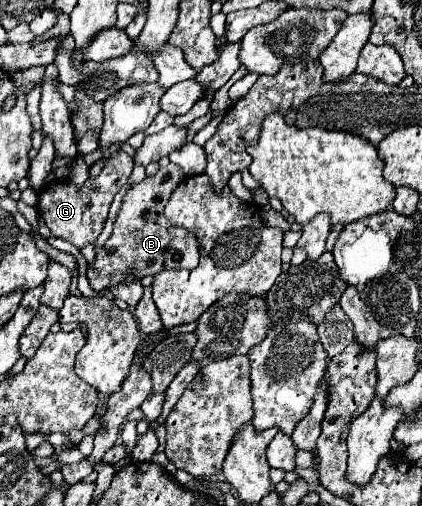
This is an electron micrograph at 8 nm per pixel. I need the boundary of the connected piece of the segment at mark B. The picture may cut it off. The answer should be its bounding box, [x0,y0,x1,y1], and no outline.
[87,163,199,293]

